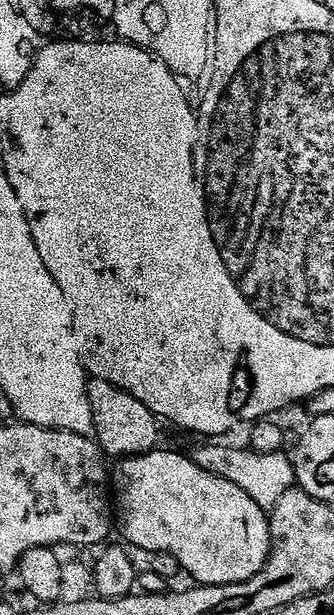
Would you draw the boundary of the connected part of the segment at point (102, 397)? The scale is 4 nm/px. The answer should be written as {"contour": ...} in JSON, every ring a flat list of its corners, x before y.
{"contour":[[89,378,85,383,85,391,91,404,95,441,110,459,120,460,147,454,158,445,159,419,150,412,147,404,139,404,135,396,115,388,115,384,107,384,107,380,98,378]]}

